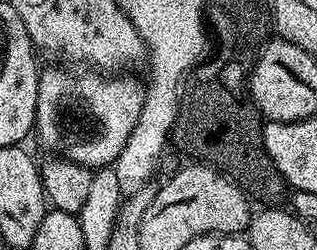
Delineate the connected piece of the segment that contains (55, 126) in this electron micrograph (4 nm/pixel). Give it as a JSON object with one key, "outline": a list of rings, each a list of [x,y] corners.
{"outline":[[[40,70],[33,131],[36,136],[39,134],[40,145],[51,151],[47,153],[54,153],[82,167],[98,169],[114,164],[125,148],[142,111],[144,87],[138,78],[130,79],[130,74],[127,73],[119,73],[114,77],[103,73],[95,73],[92,76],[92,79],[74,79],[67,71]]]}

